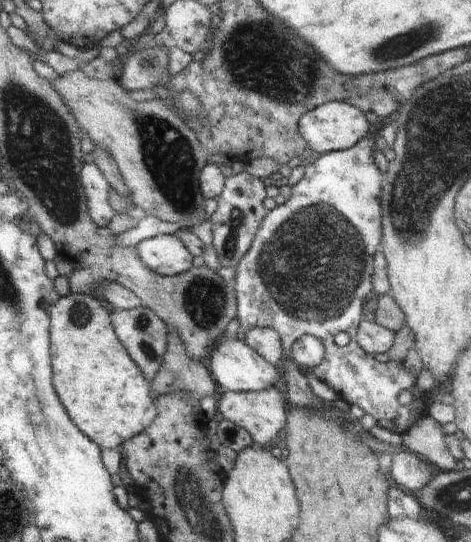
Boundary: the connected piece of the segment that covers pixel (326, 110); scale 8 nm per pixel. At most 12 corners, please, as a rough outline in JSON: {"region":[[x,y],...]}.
{"region":[[346,101],[325,102],[299,122],[317,156],[351,148],[372,128]]}

